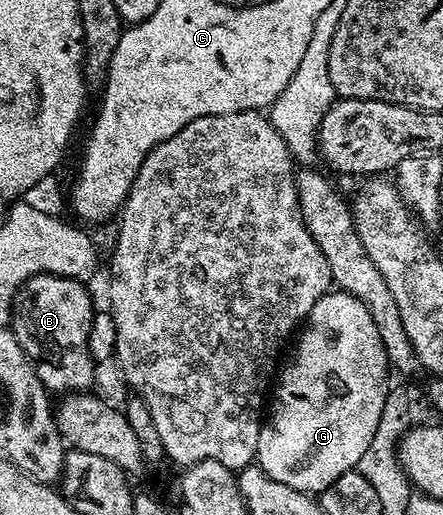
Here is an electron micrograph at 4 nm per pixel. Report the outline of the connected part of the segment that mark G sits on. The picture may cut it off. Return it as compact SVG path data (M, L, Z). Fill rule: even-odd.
M341 289L327 291L316 305L312 305L301 331L290 360L286 364L283 362L277 372L272 387L274 400L271 403L269 400L268 414L260 429L256 465L272 477L272 481L280 481L280 485L288 485L288 489L320 493L328 489L336 477L344 477L344 473L355 470L360 457L367 452L384 408L388 360L372 313L368 313L356 297Z

